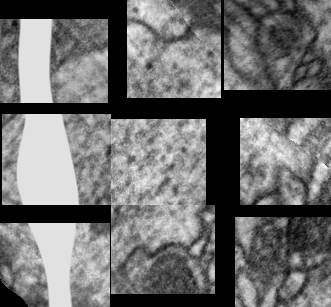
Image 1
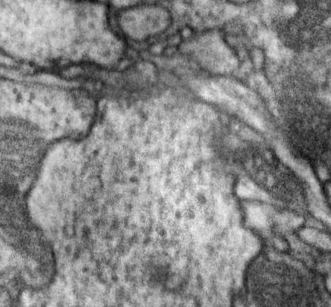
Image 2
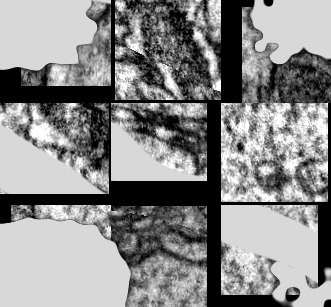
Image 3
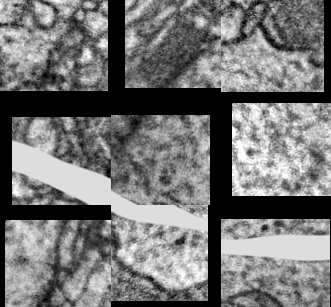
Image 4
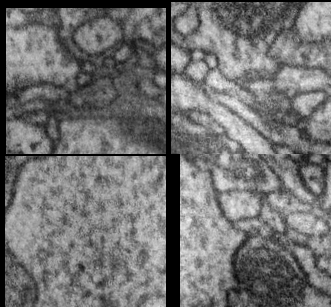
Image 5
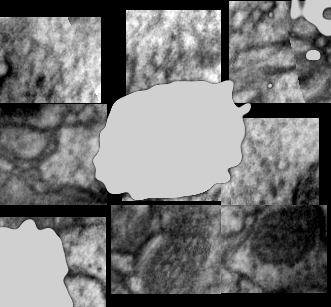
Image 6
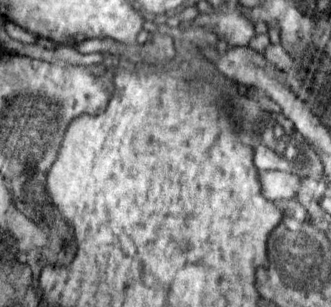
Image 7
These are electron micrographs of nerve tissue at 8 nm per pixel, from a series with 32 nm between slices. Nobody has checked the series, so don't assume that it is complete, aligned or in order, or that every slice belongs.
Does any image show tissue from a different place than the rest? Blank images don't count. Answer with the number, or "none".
none

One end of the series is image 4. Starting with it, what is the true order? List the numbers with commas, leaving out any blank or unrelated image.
4, 5, 7, 2, 6, 3, 1

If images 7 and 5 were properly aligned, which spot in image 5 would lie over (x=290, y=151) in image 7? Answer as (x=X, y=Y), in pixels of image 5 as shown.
(x=249, y=171)

